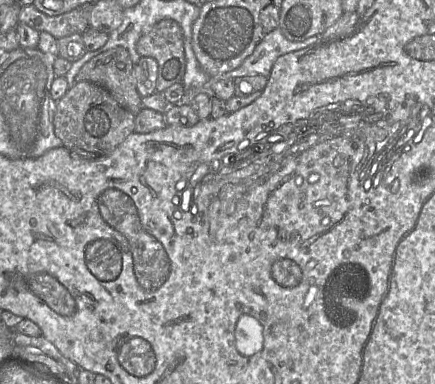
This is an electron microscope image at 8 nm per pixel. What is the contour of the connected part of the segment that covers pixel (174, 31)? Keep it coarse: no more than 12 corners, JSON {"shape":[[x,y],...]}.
{"shape":[[163,19],[137,42],[157,61],[156,92],[182,83],[183,33]]}

